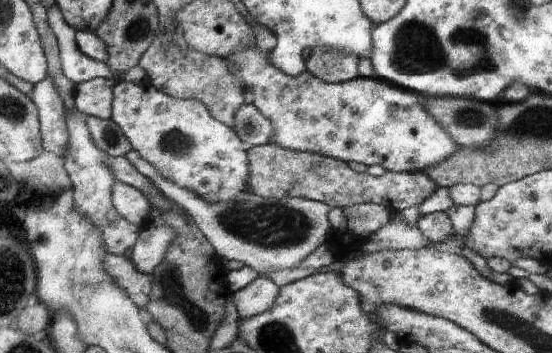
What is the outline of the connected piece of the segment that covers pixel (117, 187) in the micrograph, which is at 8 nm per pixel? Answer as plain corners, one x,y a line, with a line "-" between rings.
117,181
113,187
113,204
132,224
144,226
149,218
149,200
140,189

